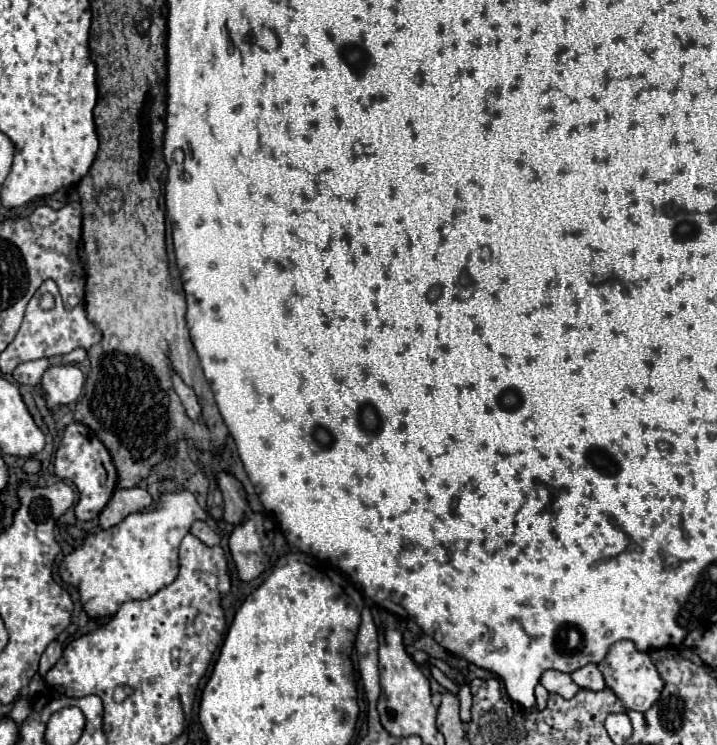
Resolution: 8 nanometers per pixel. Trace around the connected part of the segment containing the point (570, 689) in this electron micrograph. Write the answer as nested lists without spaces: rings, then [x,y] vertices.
[[[545,671],[541,675],[541,685],[549,693],[557,693],[563,699],[571,699],[579,691],[579,687],[571,679],[571,675],[569,673],[561,673],[561,671]]]

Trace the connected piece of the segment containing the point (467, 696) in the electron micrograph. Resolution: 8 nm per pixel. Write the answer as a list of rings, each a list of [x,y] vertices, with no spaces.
[[[457,683],[457,687],[459,687],[459,693],[457,693],[457,697],[459,697],[459,703],[461,703],[461,719],[463,719],[463,723],[467,723],[469,721],[469,709],[471,709],[471,693],[469,693],[469,685],[463,685],[463,683]]]

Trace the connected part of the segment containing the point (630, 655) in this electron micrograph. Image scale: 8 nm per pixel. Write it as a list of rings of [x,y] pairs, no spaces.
[[[617,641],[607,651],[605,659],[597,663],[597,667],[603,673],[605,687],[623,703],[623,707],[627,707],[627,711],[647,711],[663,691],[663,677],[659,675],[649,653],[639,651],[631,641]]]

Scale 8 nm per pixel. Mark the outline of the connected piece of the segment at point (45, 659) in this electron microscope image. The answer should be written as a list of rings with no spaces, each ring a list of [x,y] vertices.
[[[53,641],[47,649],[45,649],[45,653],[43,653],[43,657],[41,657],[41,667],[39,667],[39,675],[41,675],[41,679],[43,679],[43,683],[45,683],[45,687],[47,687],[47,671],[59,661],[59,655],[63,653],[63,649],[61,649],[61,645],[57,643],[57,641]]]

